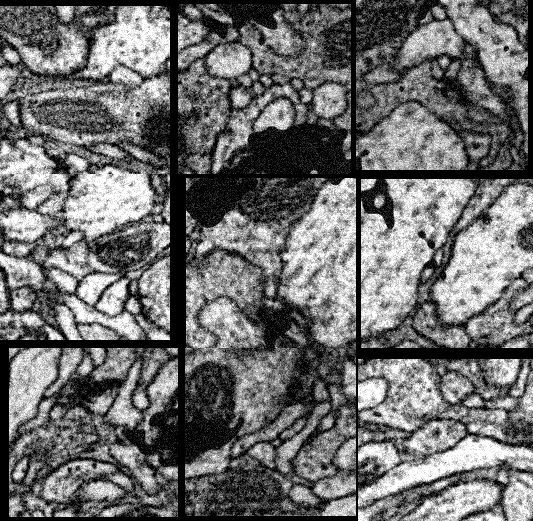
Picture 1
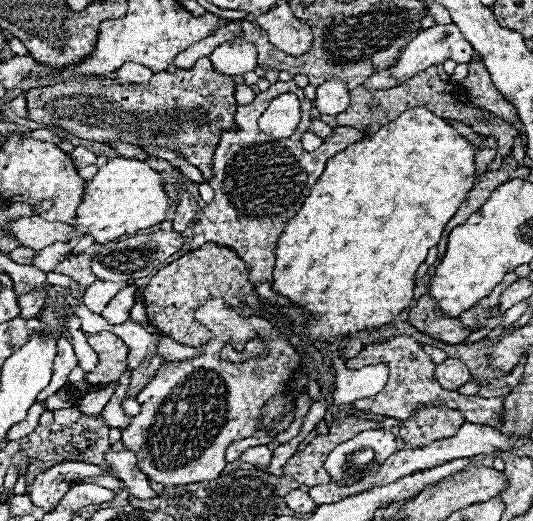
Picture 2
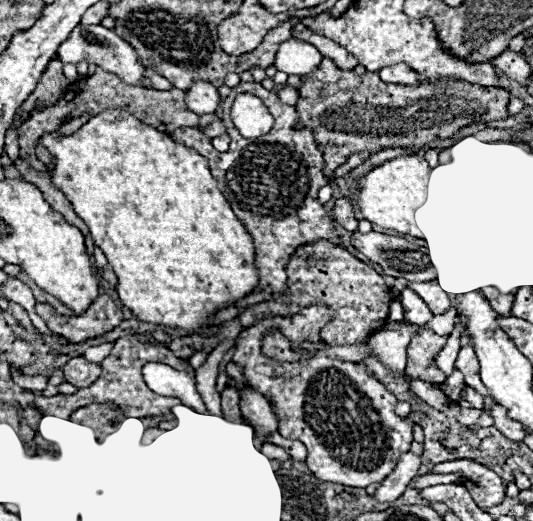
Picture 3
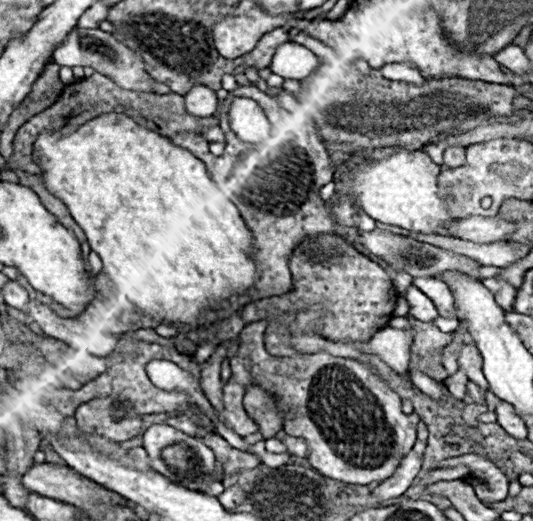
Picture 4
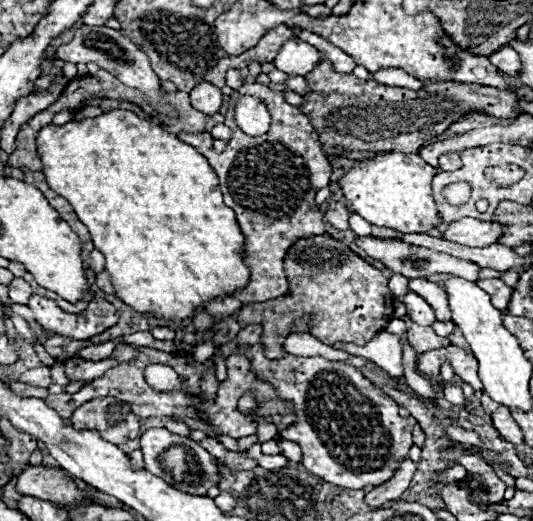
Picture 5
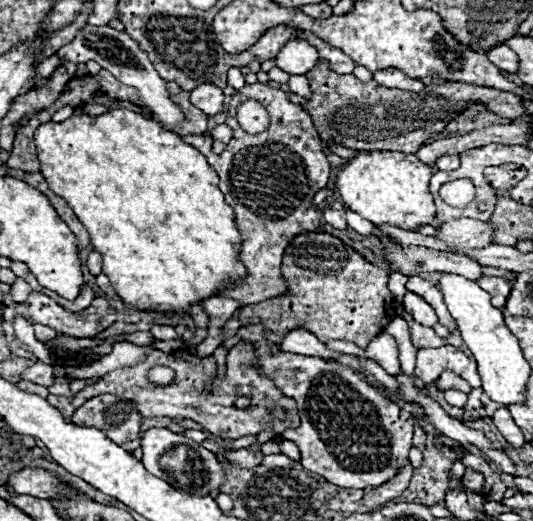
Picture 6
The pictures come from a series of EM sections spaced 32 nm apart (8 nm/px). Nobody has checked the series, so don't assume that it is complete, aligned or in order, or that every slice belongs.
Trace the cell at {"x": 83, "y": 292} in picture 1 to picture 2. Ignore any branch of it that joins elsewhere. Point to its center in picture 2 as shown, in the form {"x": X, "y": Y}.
{"x": 97, "y": 295}

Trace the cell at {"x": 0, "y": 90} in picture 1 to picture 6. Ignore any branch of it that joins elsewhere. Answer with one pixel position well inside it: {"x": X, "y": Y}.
{"x": 506, "y": 60}

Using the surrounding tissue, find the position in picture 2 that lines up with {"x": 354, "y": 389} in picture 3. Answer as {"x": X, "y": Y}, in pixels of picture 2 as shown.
{"x": 178, "y": 389}

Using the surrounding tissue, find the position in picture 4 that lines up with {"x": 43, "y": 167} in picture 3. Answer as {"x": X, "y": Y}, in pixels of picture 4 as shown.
{"x": 39, "y": 170}

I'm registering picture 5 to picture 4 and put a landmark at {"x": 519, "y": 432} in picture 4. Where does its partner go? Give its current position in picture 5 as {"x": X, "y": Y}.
{"x": 515, "y": 435}

